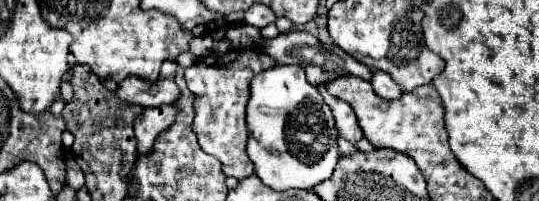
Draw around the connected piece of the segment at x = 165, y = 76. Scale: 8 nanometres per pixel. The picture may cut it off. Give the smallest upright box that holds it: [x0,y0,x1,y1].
[116,62,180,108]

